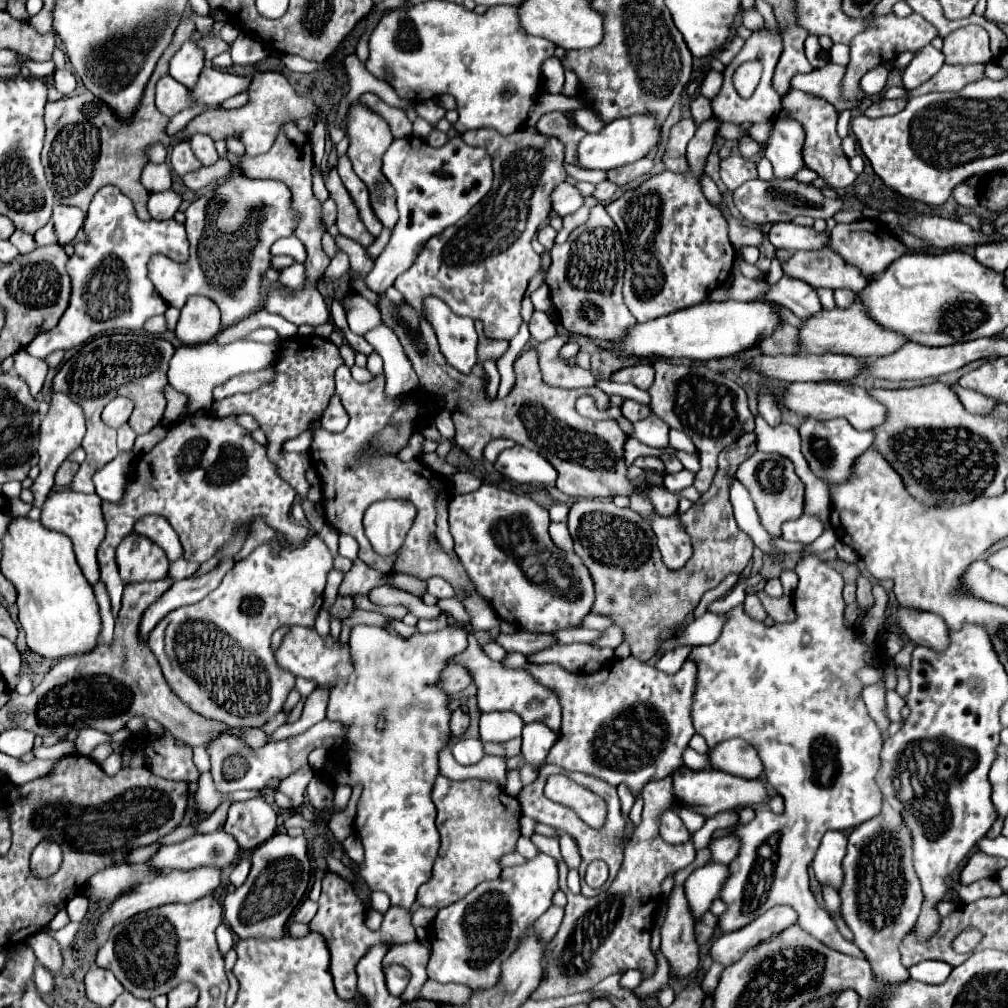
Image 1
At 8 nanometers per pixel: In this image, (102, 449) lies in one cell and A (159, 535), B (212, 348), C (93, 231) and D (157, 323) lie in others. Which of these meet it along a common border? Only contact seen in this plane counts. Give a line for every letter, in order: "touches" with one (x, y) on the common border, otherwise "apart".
A: apart
B: touches (167, 367)
C: touches (92, 338)
D: touches (151, 334)

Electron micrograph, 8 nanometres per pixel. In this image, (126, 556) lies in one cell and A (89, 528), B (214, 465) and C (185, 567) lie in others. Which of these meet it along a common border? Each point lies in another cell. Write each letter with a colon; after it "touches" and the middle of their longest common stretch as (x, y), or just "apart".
A: apart
B: touches (115, 556)
C: touches (168, 568)

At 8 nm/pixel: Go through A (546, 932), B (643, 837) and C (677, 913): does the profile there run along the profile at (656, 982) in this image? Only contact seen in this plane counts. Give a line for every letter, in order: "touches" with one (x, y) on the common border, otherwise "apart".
A: apart
B: touches (654, 966)
C: touches (667, 962)

